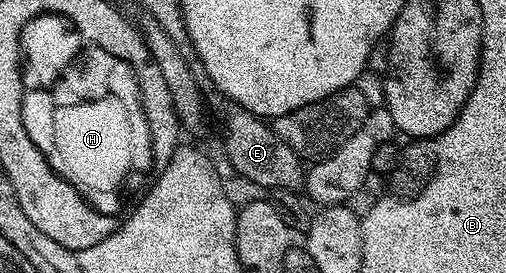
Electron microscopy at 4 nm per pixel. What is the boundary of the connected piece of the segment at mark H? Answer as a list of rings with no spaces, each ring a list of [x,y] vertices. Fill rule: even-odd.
[[[114,60],[109,69],[108,86],[116,89],[124,96],[107,93],[98,99],[67,105],[59,109],[60,114],[53,114],[48,120],[45,131],[41,131],[44,123],[45,101],[49,99],[46,89],[28,89],[24,92],[21,101],[21,121],[29,139],[36,143],[39,150],[45,155],[47,162],[55,173],[66,179],[83,198],[98,212],[113,211],[115,207],[123,207],[121,189],[131,173],[145,168],[149,163],[149,152],[146,150],[145,139],[148,134],[148,121],[145,119],[143,104],[140,103],[139,81],[131,64]],[[62,121],[65,124],[65,137],[57,137],[56,126]]]

